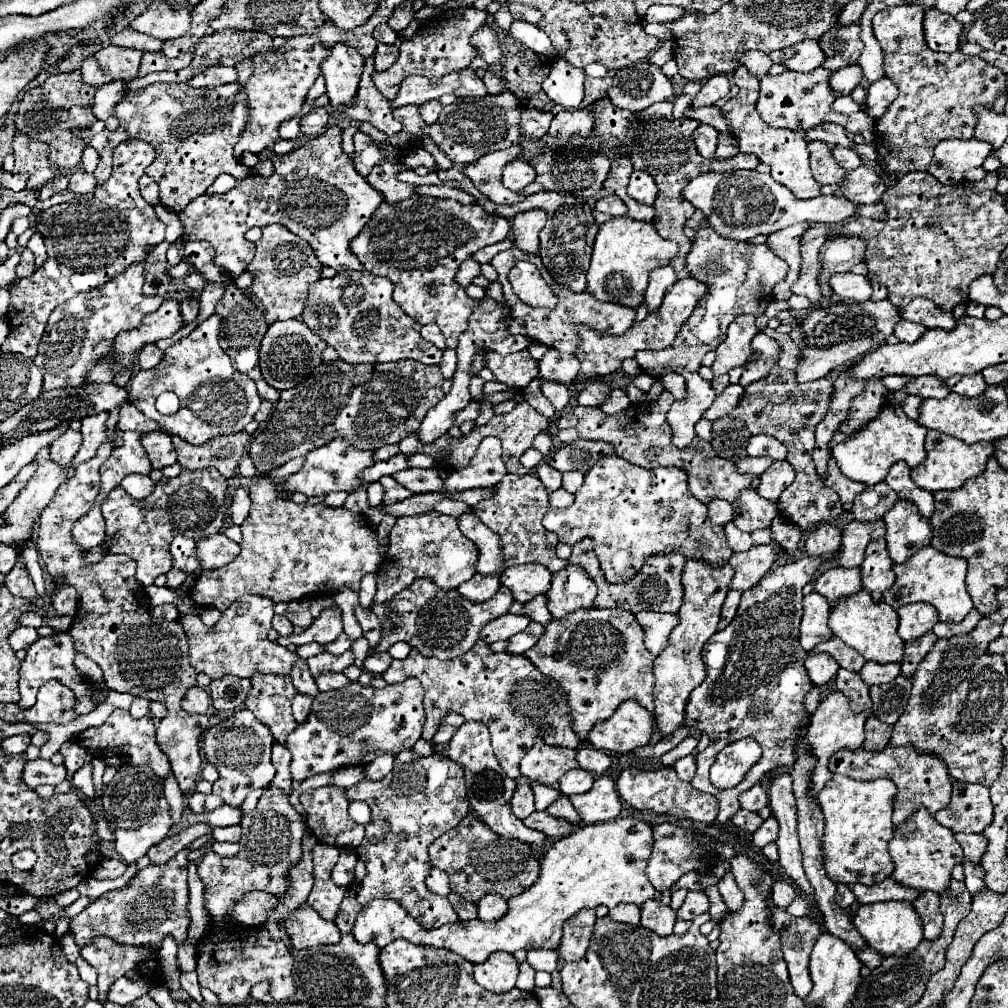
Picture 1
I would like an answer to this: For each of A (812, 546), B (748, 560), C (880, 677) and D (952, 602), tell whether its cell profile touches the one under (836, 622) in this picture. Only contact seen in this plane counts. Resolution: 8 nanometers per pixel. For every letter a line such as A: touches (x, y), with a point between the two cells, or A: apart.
A: apart
B: apart
C: touches (882, 663)
D: touches (889, 604)

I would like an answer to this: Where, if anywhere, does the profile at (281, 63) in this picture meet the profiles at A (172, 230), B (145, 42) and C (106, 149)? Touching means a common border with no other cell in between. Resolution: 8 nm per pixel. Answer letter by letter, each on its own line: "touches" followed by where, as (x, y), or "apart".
A: apart
B: apart
C: touches (245, 122)

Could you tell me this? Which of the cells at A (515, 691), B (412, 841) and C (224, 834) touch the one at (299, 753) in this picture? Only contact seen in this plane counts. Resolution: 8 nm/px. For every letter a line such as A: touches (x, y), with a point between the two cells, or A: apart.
A: touches (422, 698)
B: touches (403, 750)
C: apart

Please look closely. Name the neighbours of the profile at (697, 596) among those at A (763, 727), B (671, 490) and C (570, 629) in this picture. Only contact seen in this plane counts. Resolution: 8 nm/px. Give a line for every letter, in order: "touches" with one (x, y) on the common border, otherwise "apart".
A: touches (702, 680)
B: touches (707, 561)
C: touches (653, 685)

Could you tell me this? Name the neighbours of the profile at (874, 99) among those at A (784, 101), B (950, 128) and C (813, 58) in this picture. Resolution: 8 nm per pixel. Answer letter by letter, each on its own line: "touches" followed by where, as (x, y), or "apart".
A: touches (868, 114)
B: touches (895, 97)
C: apart

